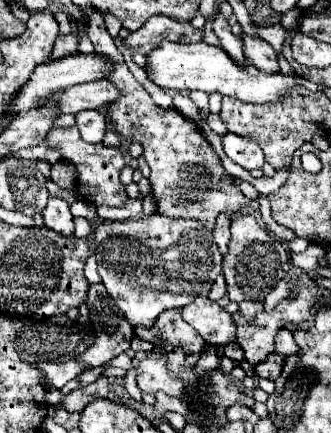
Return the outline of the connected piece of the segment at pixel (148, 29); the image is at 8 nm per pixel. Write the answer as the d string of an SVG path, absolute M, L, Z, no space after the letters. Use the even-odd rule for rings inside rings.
M153 16L139 30L135 30L127 38L123 38L123 42L131 52L139 52L139 54L147 56L163 40L201 42L201 36L203 36L203 30L193 28L189 22L179 22L179 20L173 20L167 16Z

